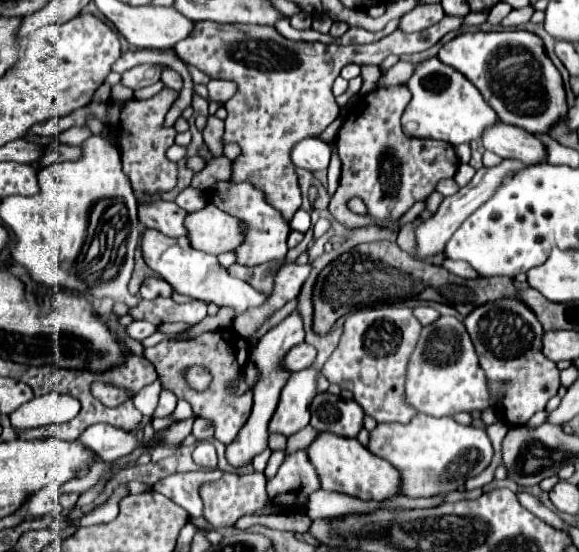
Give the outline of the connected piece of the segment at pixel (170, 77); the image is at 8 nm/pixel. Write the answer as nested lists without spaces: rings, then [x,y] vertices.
[[[170,67],[162,69],[162,81],[164,81],[164,85],[168,85],[170,89],[176,89],[176,91],[182,89],[182,77],[180,77],[176,71],[172,71]]]

